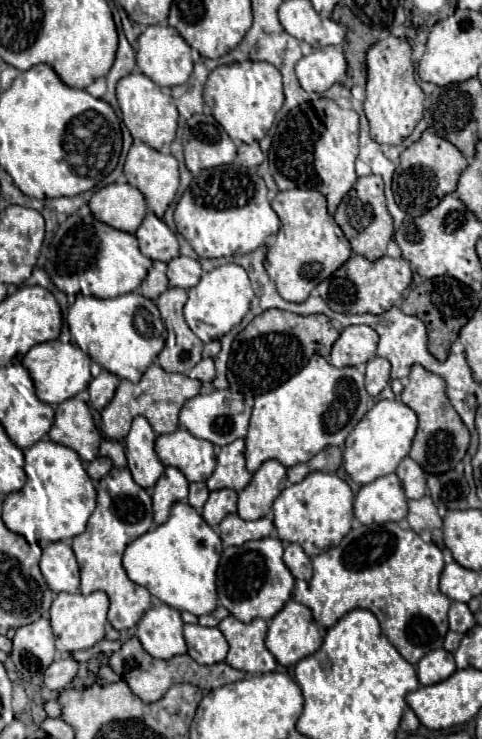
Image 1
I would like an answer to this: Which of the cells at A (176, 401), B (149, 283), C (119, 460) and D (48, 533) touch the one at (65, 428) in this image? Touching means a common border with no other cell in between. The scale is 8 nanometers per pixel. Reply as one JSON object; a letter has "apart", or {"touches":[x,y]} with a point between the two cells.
{"A":{"touches":[100,431]},"B":"apart","C":{"touches":[99,445]},"D":{"touches":[66,446]}}

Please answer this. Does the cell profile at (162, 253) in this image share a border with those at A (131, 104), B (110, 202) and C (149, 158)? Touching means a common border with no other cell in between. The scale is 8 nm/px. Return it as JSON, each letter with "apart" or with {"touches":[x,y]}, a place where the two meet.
{"A":"apart","B":{"touches":[141,222]},"C":{"touches":[155,214]}}

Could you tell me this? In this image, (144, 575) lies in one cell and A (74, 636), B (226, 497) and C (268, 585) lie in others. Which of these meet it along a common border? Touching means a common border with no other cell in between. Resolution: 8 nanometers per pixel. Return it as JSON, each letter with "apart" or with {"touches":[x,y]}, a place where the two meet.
{"A":"apart","B":{"touches":[206,522]},"C":{"touches":[216,576]}}

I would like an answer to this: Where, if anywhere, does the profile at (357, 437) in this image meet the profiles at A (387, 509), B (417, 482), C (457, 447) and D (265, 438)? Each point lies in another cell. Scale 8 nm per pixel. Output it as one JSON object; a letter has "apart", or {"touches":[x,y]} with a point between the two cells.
{"A":{"touches":[377,478]},"B":{"touches":[400,462]},"C":{"touches":[416,426]},"D":{"touches":[355,425]}}

